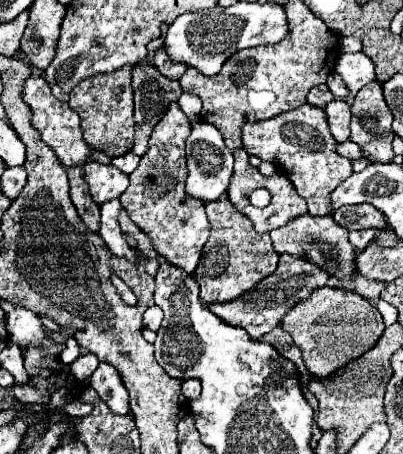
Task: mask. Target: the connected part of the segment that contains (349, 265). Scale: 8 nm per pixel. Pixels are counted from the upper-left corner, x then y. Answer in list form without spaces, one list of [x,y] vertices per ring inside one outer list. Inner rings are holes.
[[[302,215],[292,219],[288,225],[278,227],[270,231],[274,249],[278,253],[292,253],[296,257],[308,257],[316,265],[320,265],[324,271],[328,271],[336,279],[352,279],[354,273],[354,259],[356,251],[348,241],[348,231],[336,225],[336,221],[326,215],[326,217],[312,217],[312,215]]]

